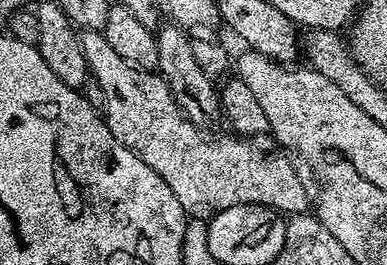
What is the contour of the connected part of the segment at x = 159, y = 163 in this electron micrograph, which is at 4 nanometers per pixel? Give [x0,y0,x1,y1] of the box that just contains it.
[80,31,310,217]

